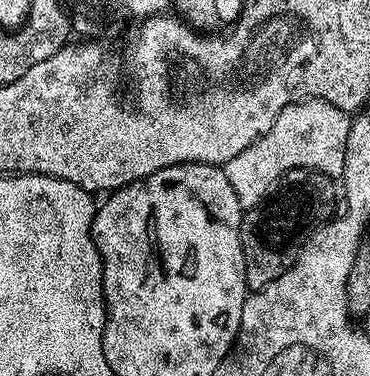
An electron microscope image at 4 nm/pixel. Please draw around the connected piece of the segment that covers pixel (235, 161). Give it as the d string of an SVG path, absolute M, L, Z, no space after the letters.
M309 99L304 103L291 103L285 109L281 109L281 113L275 118L274 125L272 125L265 134L260 135L256 143L249 145L249 149L241 149L241 153L239 153L237 157L233 157L227 163L222 164L225 177L229 177L229 185L233 185L233 193L237 193L237 201L239 204L241 204L244 209L256 207L259 203L262 203L268 195L272 194L276 188L278 188L275 186L278 185L279 178L281 178L282 175L287 177L290 176L292 172L300 169L306 169L308 171L320 171L321 173L325 173L327 178L338 180L340 176L342 176L343 170L345 169L345 145L346 142L349 141L349 129L351 128L351 121L352 116L348 114L348 112L337 109L337 105L329 105L329 101L325 101L324 99Z

